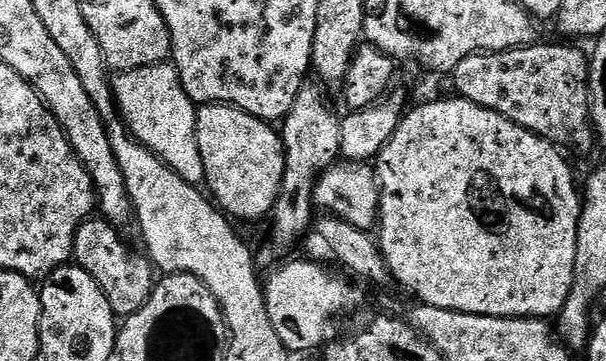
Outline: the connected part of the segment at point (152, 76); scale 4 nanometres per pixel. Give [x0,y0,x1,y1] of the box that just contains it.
[111,63,204,186]

